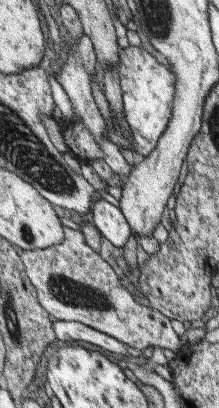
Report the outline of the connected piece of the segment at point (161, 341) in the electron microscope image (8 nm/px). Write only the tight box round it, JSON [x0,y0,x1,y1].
[20,229,183,352]

